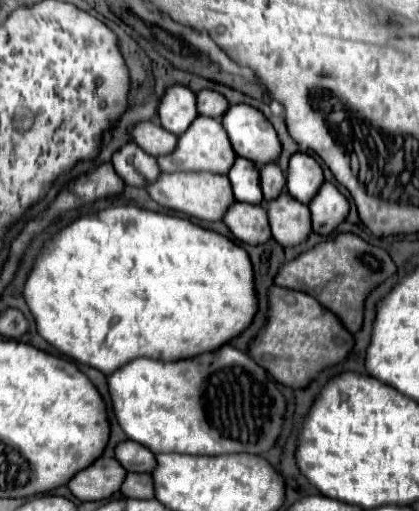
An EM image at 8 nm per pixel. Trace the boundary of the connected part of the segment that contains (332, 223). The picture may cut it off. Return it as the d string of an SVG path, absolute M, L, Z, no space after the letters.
M325 183L317 197L309 203L311 219L313 219L313 231L327 237L331 235L349 215L349 201L345 195L339 193L339 189L331 183Z

